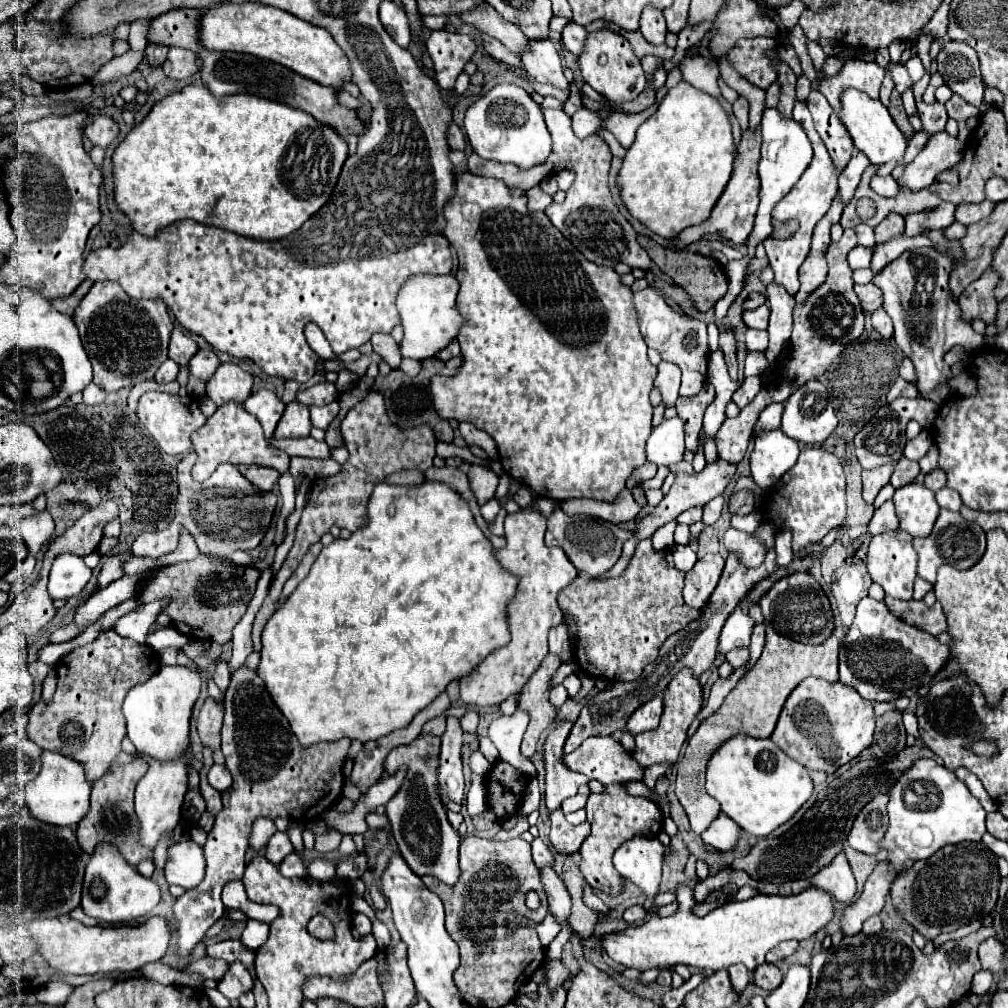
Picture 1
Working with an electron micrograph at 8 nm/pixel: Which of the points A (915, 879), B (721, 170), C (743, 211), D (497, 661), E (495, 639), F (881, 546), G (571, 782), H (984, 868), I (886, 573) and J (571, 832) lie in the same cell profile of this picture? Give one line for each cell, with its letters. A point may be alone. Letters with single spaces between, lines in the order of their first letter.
A H
B
C
D
E
F I
G
J

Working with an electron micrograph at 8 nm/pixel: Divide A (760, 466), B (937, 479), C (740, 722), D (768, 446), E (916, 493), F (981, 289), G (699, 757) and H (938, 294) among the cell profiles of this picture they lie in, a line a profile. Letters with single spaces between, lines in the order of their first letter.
A D
B
C G
E
F
H

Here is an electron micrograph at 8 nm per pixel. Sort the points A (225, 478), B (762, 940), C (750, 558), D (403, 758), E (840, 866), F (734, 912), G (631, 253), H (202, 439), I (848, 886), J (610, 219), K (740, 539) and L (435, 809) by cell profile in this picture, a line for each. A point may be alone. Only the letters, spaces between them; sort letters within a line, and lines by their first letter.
A
B F
C K
D L
E I
G J
H

